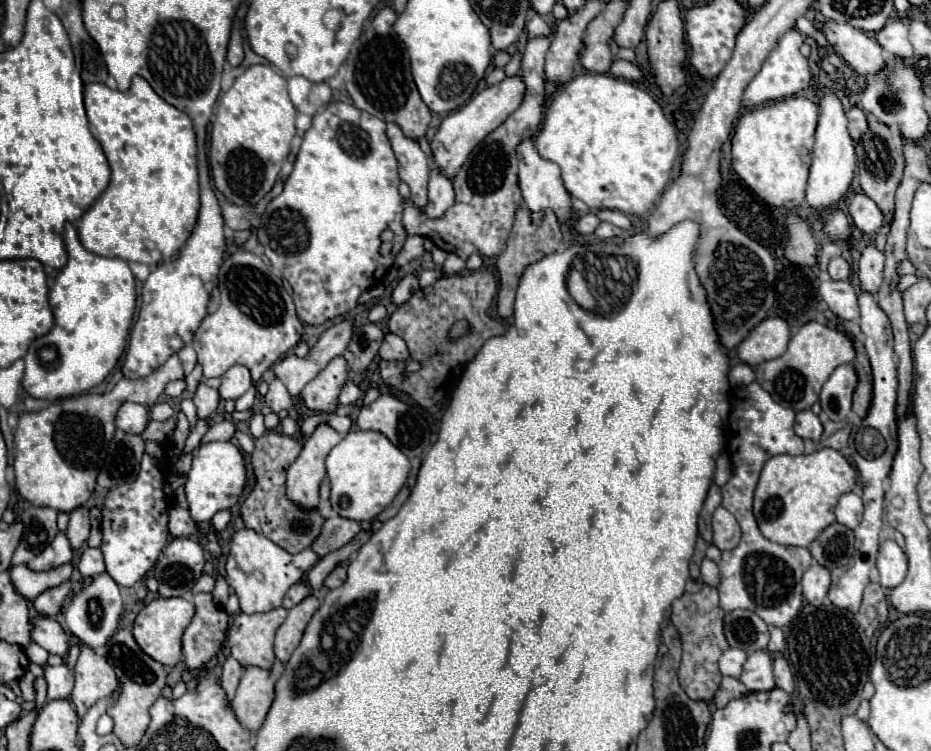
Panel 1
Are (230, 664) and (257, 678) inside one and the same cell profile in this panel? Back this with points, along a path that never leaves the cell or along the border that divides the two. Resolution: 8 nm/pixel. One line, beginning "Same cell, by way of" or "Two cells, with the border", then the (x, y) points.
Two cells, with the border (230, 704), (231, 701), (233, 701), (234, 699), (234, 694), (236, 694), (237, 692), (237, 687), (239, 686), (242, 674), (244, 673), (244, 668)

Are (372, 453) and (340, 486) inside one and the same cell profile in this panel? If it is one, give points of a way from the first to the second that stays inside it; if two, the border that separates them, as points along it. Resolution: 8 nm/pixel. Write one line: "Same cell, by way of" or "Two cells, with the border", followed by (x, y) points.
Same cell, by way of (357, 472)

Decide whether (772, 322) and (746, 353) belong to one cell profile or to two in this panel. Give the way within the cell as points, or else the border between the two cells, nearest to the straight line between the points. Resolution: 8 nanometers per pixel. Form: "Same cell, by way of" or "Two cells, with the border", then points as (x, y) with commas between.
Same cell, by way of (757, 335)

